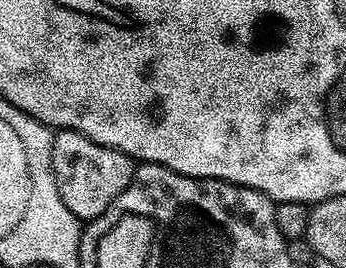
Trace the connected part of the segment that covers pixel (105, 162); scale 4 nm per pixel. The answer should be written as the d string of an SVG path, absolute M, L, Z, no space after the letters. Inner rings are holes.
M59 130L51 138L51 165L61 194L61 202L80 222L95 220L129 186L137 164L131 157L104 144L93 142L85 134Z

